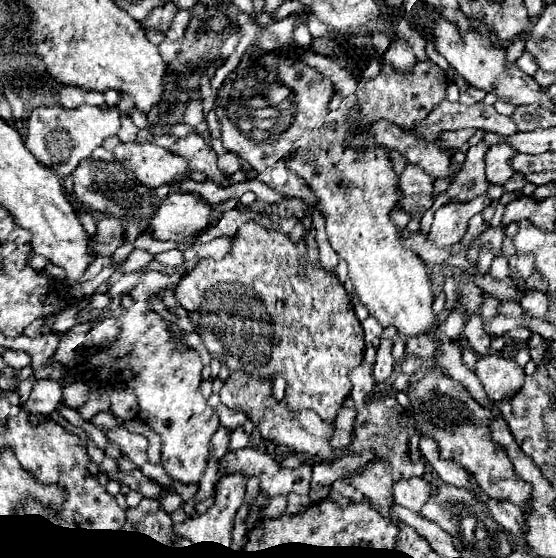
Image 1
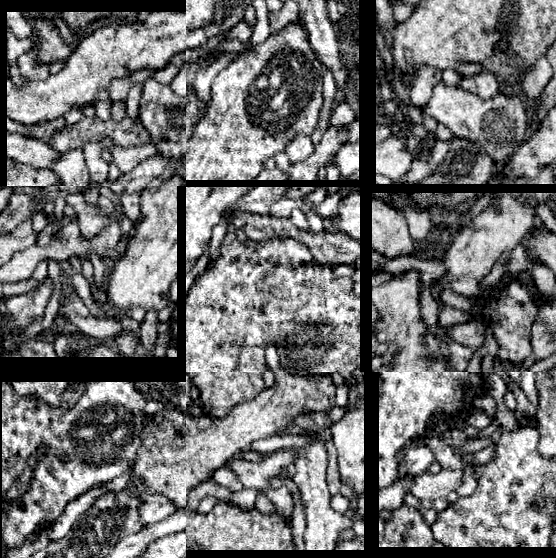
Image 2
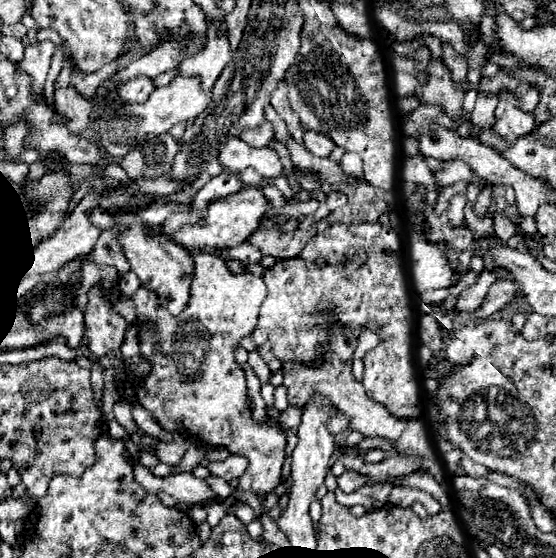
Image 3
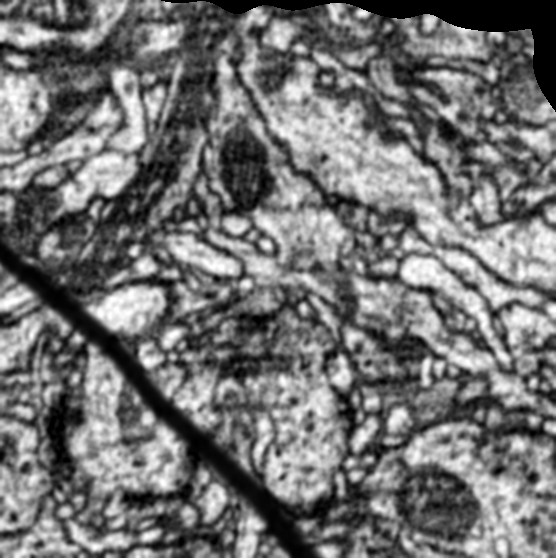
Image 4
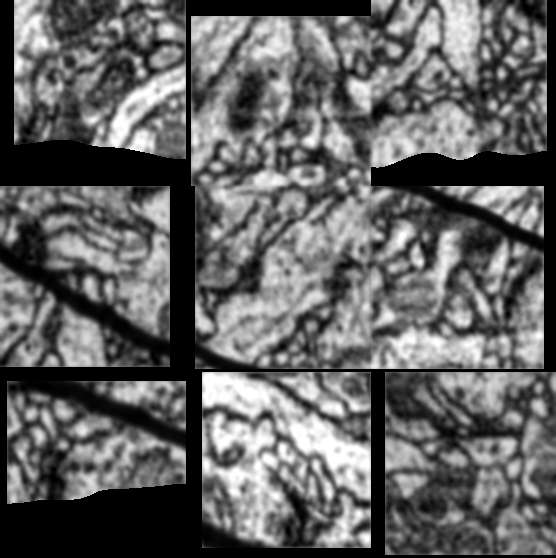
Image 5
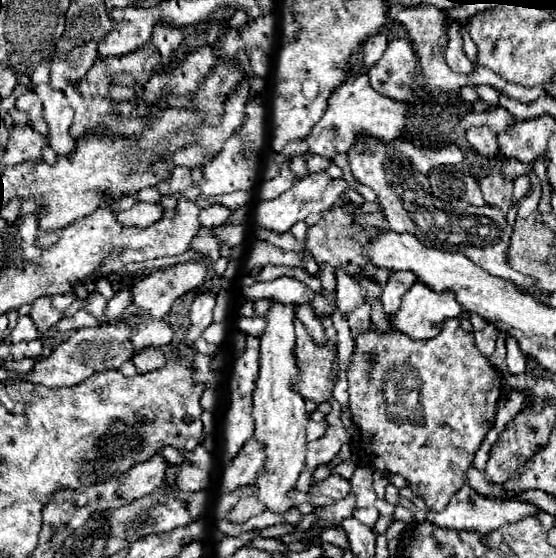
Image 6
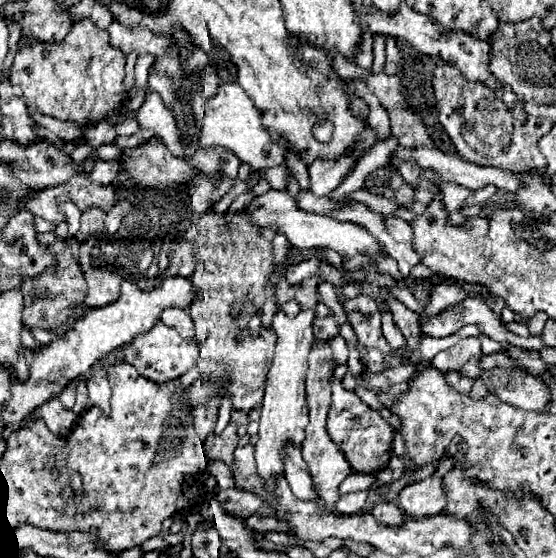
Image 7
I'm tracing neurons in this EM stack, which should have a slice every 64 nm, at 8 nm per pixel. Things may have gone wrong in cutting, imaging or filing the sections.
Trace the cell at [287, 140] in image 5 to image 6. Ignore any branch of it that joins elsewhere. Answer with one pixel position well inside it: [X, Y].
[297, 148]

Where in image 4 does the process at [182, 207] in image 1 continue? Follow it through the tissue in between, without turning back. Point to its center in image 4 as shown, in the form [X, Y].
[133, 310]

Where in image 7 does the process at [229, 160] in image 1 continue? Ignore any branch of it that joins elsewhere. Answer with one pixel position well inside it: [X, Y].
[324, 177]

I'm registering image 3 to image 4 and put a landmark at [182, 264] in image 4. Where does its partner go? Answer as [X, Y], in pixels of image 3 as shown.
[267, 179]

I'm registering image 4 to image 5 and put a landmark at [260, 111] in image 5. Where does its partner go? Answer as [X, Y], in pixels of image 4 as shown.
[230, 172]

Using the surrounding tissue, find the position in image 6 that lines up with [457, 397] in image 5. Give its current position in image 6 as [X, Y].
[492, 67]

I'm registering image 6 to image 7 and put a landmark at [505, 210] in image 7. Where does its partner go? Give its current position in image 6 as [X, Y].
[105, 186]

